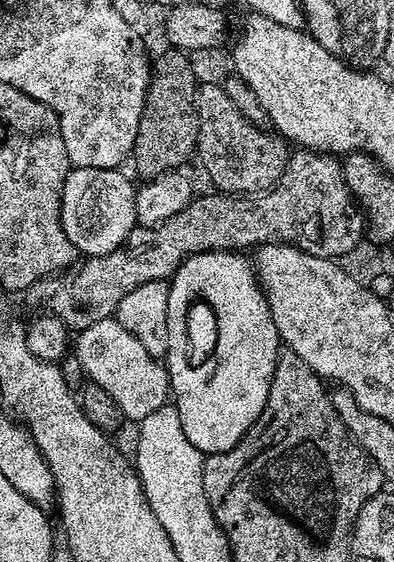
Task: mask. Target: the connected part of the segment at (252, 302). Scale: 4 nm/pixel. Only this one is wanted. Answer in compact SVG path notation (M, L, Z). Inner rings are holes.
M219 249L216 253L194 253L179 264L177 271L169 279L169 327L173 327L173 299L181 297L181 293L187 291L203 291L205 307L215 319L213 347L209 353L203 353L201 361L193 363L191 351L189 359L185 359L185 343L181 339L173 339L173 333L169 333L169 347L165 358L167 377L171 380L171 397L179 412L181 427L185 427L189 443L193 443L193 447L197 447L197 451L205 455L229 451L247 434L249 427L253 427L269 399L273 371L281 352L279 332L273 323L267 297L259 288L259 278L255 275L252 262L243 257L246 256L242 252L226 249Z

